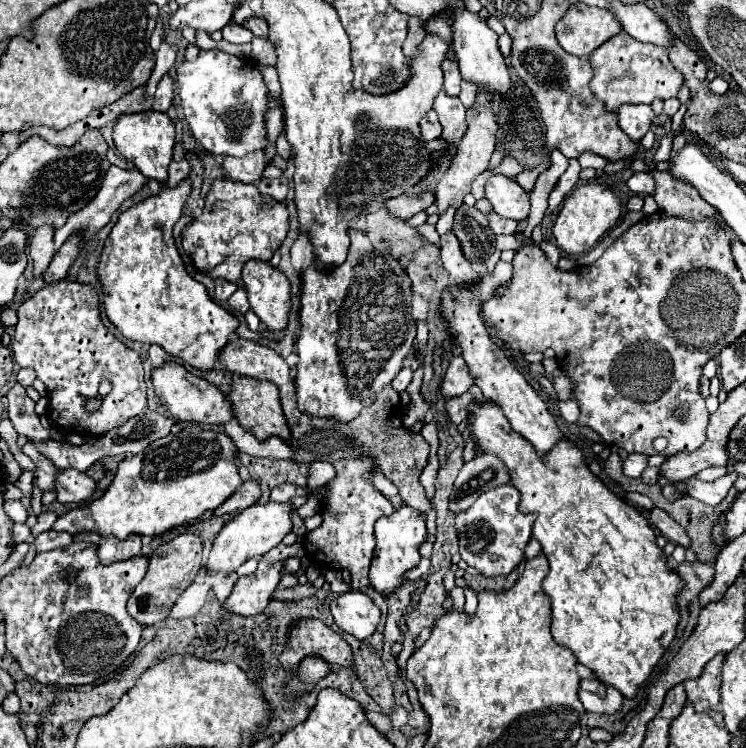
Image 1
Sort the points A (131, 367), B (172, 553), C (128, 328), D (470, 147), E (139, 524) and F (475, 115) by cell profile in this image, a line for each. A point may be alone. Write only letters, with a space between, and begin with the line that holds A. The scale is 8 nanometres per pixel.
A
B
C
D F
E

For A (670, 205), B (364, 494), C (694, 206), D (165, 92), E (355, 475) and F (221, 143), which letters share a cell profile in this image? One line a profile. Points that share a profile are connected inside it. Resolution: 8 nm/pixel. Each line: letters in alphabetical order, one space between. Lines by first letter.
A C
B E
D
F

